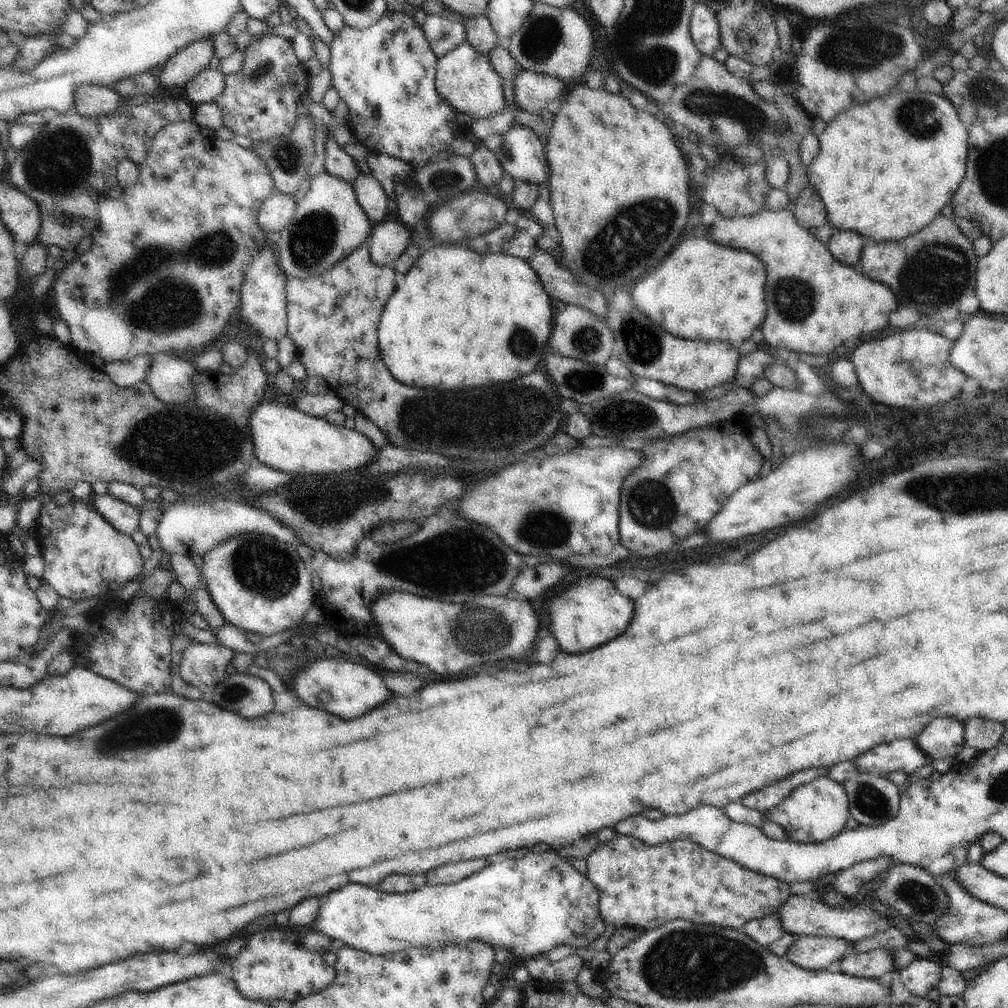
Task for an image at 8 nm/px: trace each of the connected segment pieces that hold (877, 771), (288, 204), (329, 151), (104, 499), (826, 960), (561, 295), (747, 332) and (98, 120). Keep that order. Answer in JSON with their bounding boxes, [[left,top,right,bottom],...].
[[853,738,932,777],[257,189,296,233],[324,131,359,185],[90,493,141,537],[786,935,848,971],[526,250,606,321],[625,236,766,345],[5,95,194,250]]

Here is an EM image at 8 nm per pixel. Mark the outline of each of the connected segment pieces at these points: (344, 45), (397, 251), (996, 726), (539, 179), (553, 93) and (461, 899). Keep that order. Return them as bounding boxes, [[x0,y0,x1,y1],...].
[[329,11,460,169],[368,220,412,266],[964,718,1006,753],[496,123,549,187],[514,70,564,114],[311,852,606,958]]

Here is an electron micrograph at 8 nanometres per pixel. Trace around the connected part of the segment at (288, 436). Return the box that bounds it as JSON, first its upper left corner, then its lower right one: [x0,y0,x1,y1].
[250,399,377,474]

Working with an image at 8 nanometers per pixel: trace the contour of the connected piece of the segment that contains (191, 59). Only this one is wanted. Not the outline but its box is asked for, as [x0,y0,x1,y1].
[157,37,214,93]

